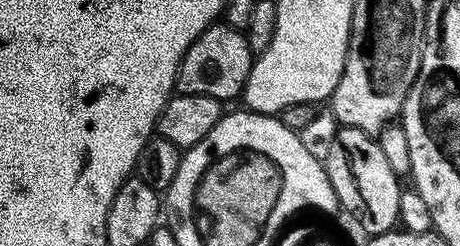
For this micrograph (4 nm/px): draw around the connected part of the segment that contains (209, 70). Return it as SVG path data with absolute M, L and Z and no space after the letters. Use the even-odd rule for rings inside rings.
M217 22L210 25L186 50L176 75L177 93L202 94L221 102L227 102L241 95L244 83L252 69L254 53L248 45L247 35L241 29L232 28L229 24Z

